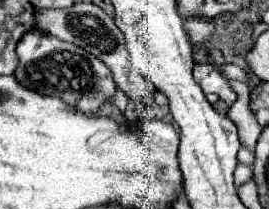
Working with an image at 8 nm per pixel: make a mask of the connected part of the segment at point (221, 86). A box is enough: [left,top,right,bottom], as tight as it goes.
[194,65,236,107]

